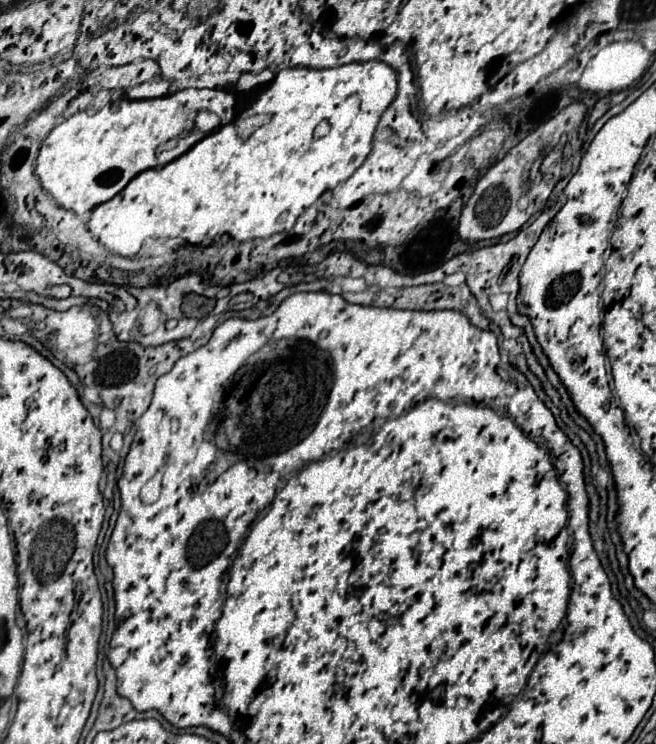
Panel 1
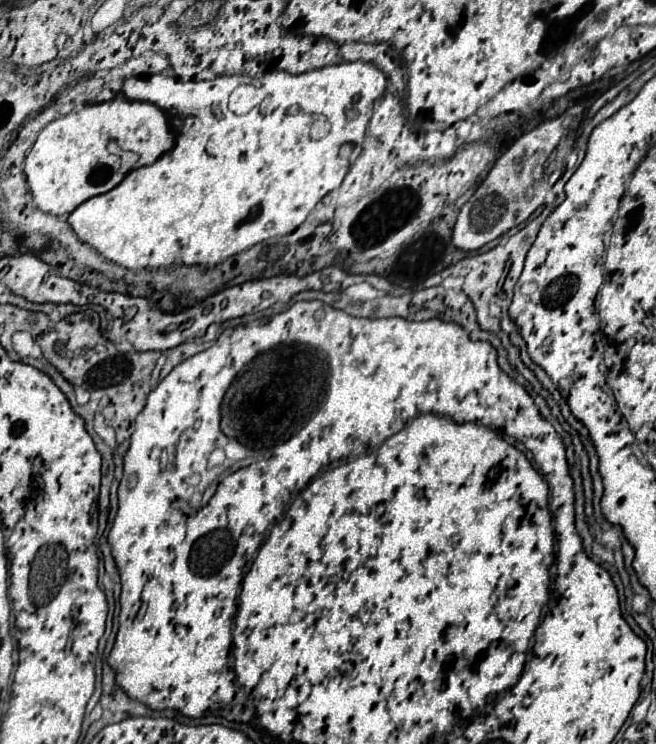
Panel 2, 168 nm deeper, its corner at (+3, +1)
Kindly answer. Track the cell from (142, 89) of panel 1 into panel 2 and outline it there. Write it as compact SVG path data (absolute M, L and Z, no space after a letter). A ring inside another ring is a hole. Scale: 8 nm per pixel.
M364 61L328 65L328 67L314 69L314 71L302 73L302 75L290 75L286 71L276 71L276 73L266 73L262 79L246 79L244 75L230 75L230 77L228 75L222 75L222 77L216 77L212 81L180 81L176 77L168 77L168 75L162 75L162 73L160 75L126 79L124 81L124 87L122 87L122 95L126 99L130 99L130 101L148 101L148 103L158 105L166 113L174 115L172 117L172 125L174 125L174 131L176 131L176 145L168 153L164 153L156 163L130 171L124 177L124 181L118 187L114 187L112 191L108 191L104 195L96 195L96 197L84 201L76 211L70 213L68 223L72 225L72 229L76 231L76 235L80 237L80 241L88 241L88 245L92 245L104 259L108 259L108 261L112 261L116 265L128 267L132 271L138 271L138 269L156 269L156 267L170 267L170 265L174 265L178 261L182 261L186 265L200 265L200 267L210 269L210 267L222 263L224 259L228 259L228 257L232 257L236 253L246 251L248 247L252 247L256 243L262 243L262 241L266 241L270 237L292 233L306 219L306 215L316 207L316 203L326 193L330 193L330 191L334 191L334 189L340 187L344 175L348 173L348 167L360 155L360 147L362 147L362 141L364 141L364 131L366 131L368 119L372 117L372 103L374 103L374 99L378 99L378 97L382 97L386 93L386 85L388 85L386 75L376 65L364 63ZM244 83L258 85L260 87L258 91L262 91L264 97L262 97L262 103L256 105L254 109L250 109L246 115L236 115L236 113L232 113L228 109L228 97L230 97L230 93L238 85L244 85ZM318 113L324 113L328 117L328 121L332 123L332 129L330 129L328 137L324 137L320 141L312 141L310 139L312 115L318 115ZM342 145L348 145L350 151L340 151Z

